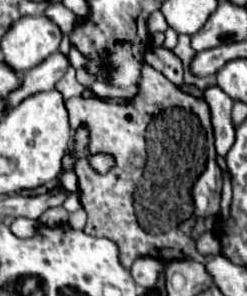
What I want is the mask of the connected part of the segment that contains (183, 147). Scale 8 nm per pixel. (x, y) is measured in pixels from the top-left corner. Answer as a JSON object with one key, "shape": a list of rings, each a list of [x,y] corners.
{"shape":[[[144,66],[140,90],[138,90],[138,96],[132,100],[132,104],[126,104],[126,106],[110,104],[106,100],[90,96],[90,98],[66,100],[66,110],[68,110],[72,132],[74,132],[74,120],[84,122],[90,136],[88,150],[92,154],[108,152],[116,158],[116,166],[104,176],[94,172],[90,164],[82,158],[78,158],[74,164],[74,172],[78,176],[78,198],[82,208],[88,214],[84,232],[90,236],[110,238],[112,242],[116,242],[120,252],[120,264],[124,268],[130,268],[132,262],[140,256],[152,256],[162,262],[184,260],[184,258],[190,258],[196,262],[210,260],[196,252],[194,240],[190,238],[194,220],[198,216],[206,216],[206,204],[200,204],[202,208],[198,208],[192,190],[196,186],[196,180],[200,180],[200,176],[204,174],[208,160],[210,164],[214,162],[216,166],[216,160],[214,160],[216,150],[214,150],[208,104],[190,94],[184,94],[152,66]]]}

